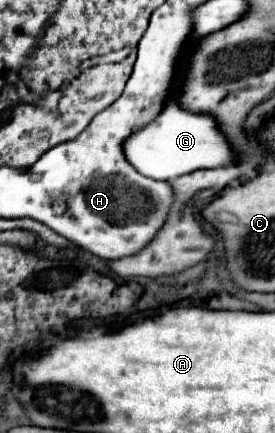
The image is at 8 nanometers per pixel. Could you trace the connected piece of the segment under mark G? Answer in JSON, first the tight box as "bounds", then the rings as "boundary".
{"bounds":[123,101,233,181],"boundary":[[[167,101],[151,123],[123,141],[123,155],[141,175],[157,181],[169,181],[197,169],[225,167],[233,159],[229,143],[219,135],[215,121],[209,115],[189,115],[175,101]]]}

